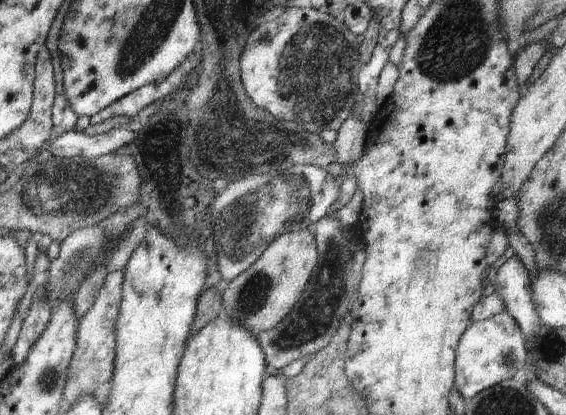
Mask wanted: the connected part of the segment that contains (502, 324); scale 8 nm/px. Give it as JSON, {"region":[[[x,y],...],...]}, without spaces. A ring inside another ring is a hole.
{"region":[[[506,311],[492,318],[473,320],[464,331],[459,344],[456,344],[454,390],[462,398],[469,399],[488,387],[512,379],[512,376],[523,368],[526,353],[523,334]]]}

